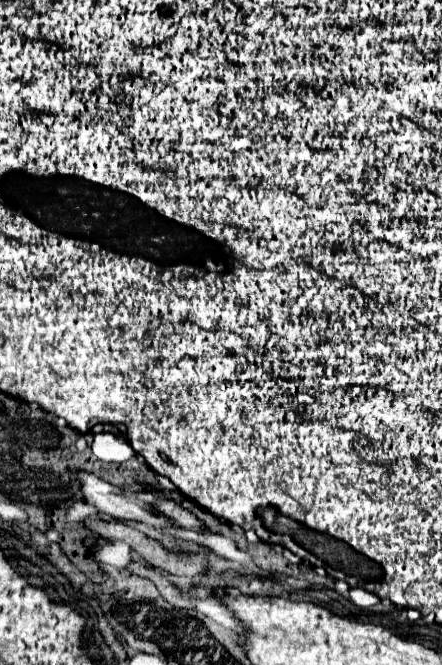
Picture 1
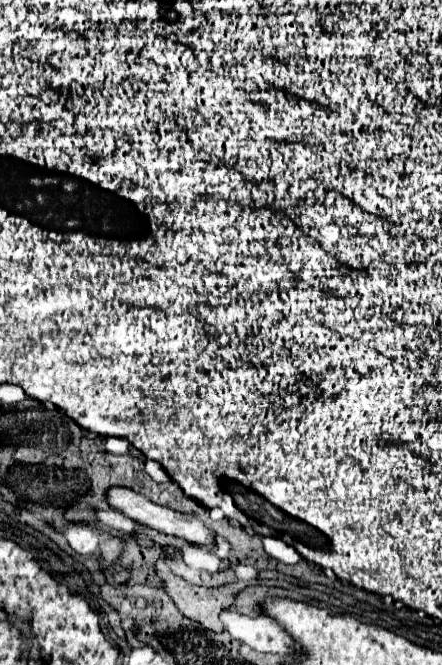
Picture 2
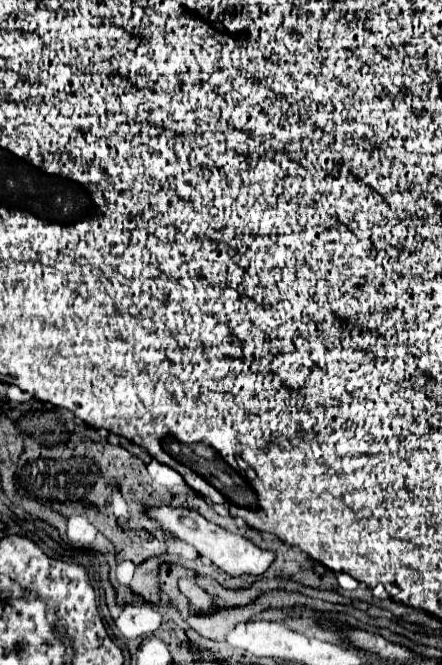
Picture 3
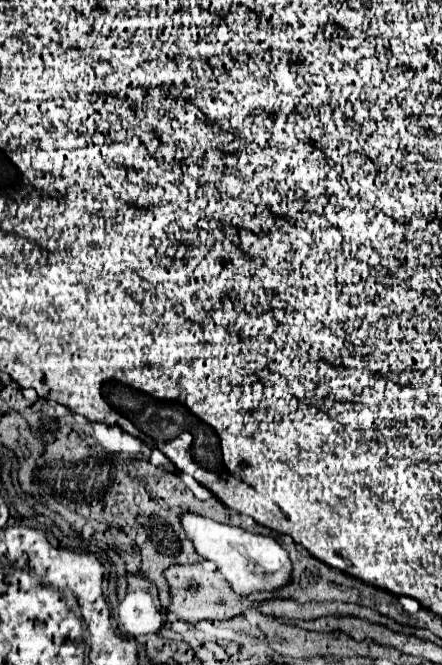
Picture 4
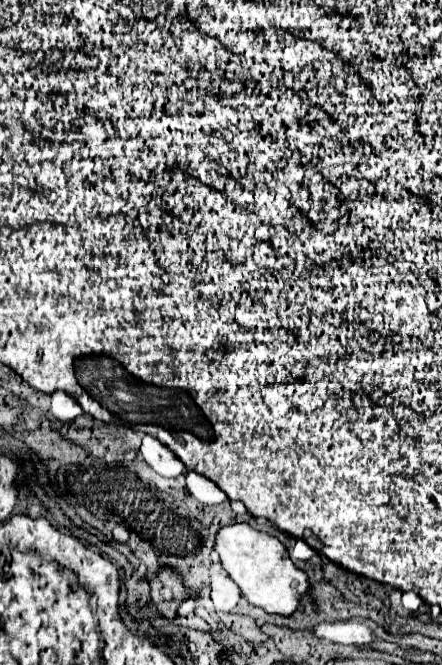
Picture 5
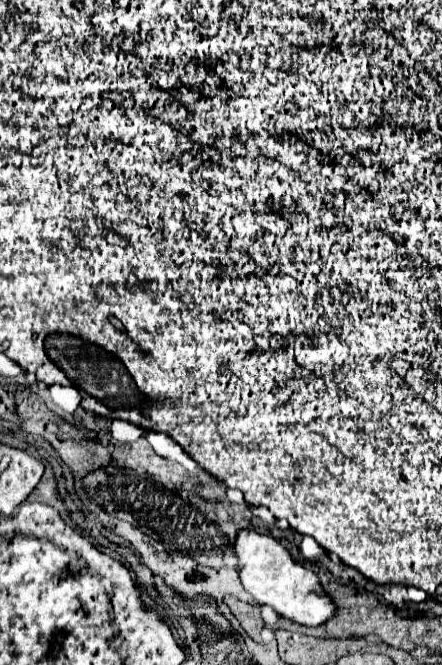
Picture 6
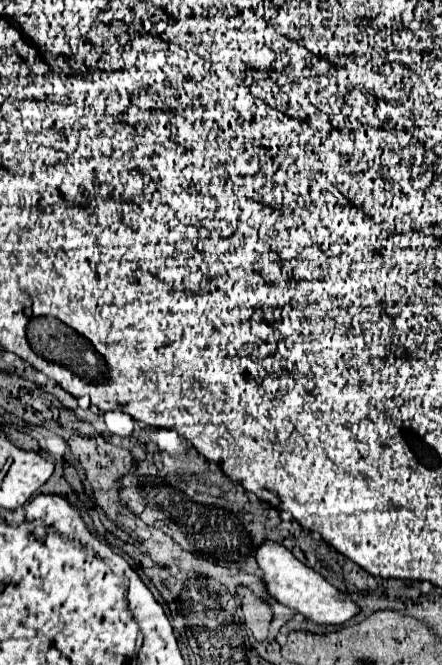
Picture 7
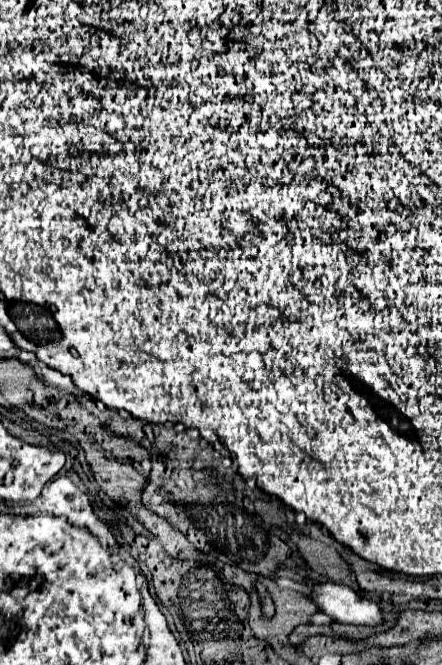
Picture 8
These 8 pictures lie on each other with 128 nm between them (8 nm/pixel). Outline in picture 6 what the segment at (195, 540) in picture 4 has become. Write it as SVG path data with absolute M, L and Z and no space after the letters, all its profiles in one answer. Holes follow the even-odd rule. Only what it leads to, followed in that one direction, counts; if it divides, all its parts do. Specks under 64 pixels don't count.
M242 528L234 540L234 552L238 558L240 582L258 604L266 604L276 614L306 626L318 626L334 614L336 606L320 586L318 576L302 564L294 562L290 552L276 538L254 532L250 528Z

